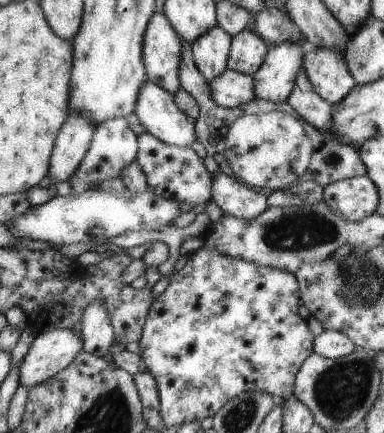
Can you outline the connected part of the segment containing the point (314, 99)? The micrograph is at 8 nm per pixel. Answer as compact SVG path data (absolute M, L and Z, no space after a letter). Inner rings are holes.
M303 68L294 76L294 87L286 98L286 103L294 109L296 117L317 130L331 133L331 105L314 93Z

